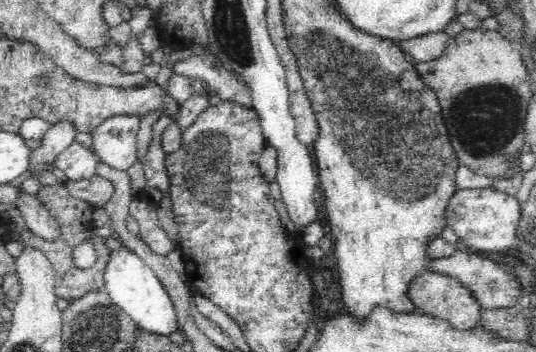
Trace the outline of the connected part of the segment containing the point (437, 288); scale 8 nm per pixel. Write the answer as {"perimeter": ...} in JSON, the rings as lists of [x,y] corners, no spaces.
{"perimeter":[[[424,270],[411,281],[411,284],[408,284],[406,295],[415,305],[417,312],[442,318],[457,330],[475,328],[480,319],[480,312],[483,310],[470,290],[458,280],[430,270]]]}

